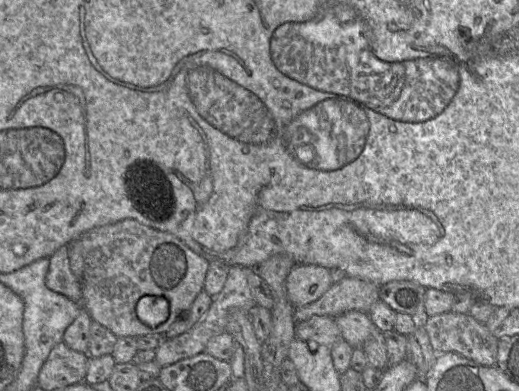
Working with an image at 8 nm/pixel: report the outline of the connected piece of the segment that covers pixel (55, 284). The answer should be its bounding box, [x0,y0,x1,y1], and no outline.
[45,245,82,304]

